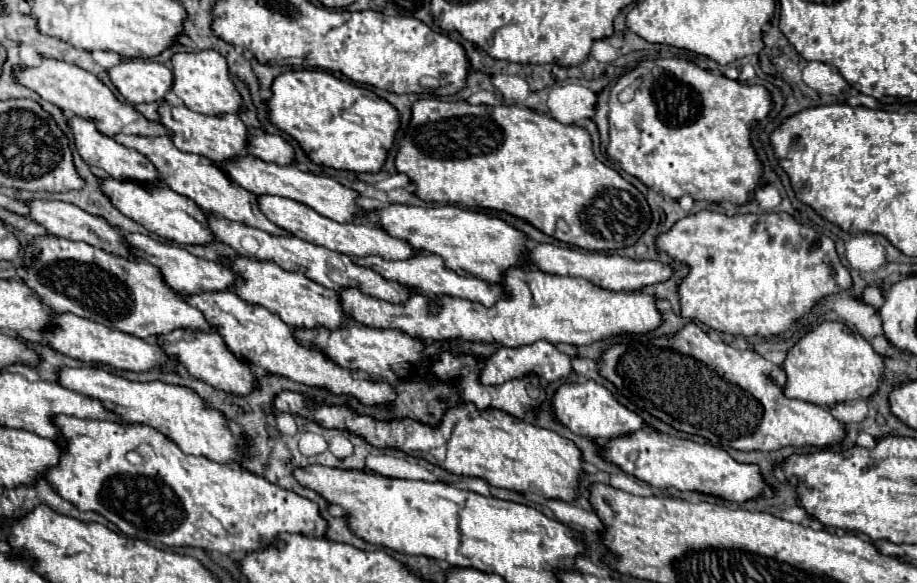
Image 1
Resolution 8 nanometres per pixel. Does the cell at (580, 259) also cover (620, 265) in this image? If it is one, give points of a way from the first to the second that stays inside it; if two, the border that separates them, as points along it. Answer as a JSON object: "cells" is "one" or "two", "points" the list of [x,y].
{"cells":"one","points":[[600,261]]}

